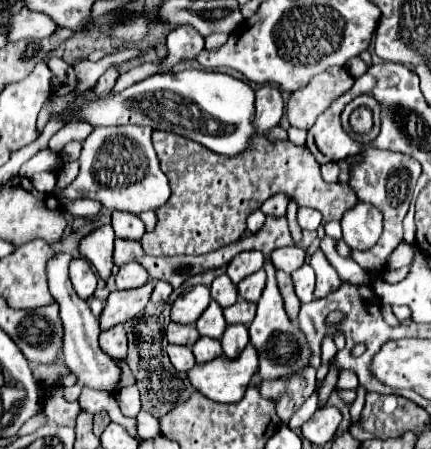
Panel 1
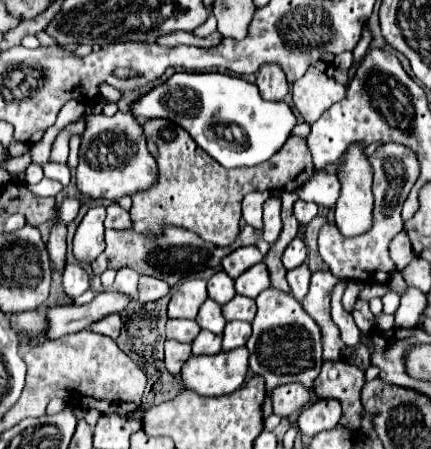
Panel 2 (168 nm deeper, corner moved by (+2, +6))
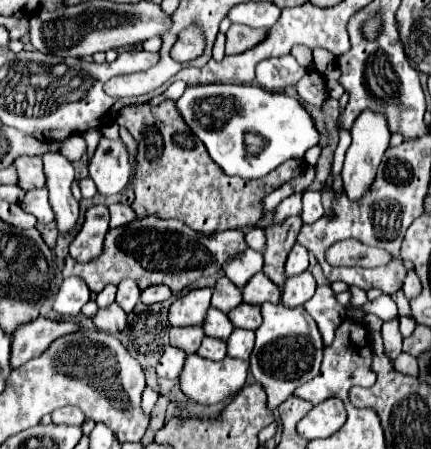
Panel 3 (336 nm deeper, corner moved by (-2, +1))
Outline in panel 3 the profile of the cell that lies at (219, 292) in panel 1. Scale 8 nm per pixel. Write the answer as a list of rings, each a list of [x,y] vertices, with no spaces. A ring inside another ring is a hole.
[[[221,277],[213,287],[211,307],[217,307],[219,311],[229,313],[239,303],[241,303],[241,291],[227,277]]]

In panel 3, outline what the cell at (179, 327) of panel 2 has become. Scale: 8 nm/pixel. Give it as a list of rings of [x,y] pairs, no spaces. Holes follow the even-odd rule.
[[[171,327],[169,339],[173,347],[183,349],[185,353],[195,353],[203,339],[203,327]]]

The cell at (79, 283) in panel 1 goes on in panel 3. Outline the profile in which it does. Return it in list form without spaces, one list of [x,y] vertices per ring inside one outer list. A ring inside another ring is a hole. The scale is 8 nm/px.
[[[69,277],[57,289],[53,309],[61,315],[75,317],[81,311],[81,307],[89,301],[89,295],[91,291],[85,285],[85,281],[81,281],[81,277]]]

